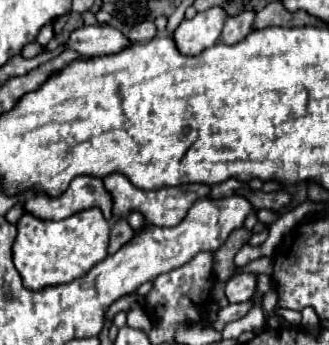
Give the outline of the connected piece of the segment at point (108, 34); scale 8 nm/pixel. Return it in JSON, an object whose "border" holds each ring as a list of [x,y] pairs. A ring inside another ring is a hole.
{"border":[[[90,25],[74,29],[66,41],[66,47],[80,53],[82,57],[118,53],[126,45],[130,45],[130,41],[110,25]]]}

